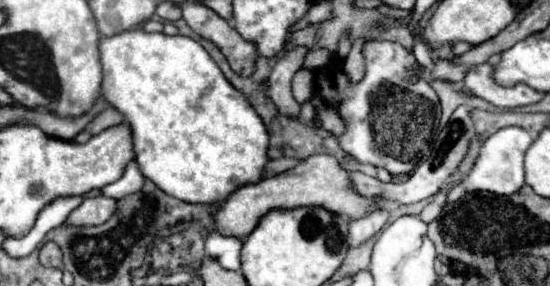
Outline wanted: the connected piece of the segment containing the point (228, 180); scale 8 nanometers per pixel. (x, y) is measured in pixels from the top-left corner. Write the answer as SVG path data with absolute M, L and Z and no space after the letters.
M131 28L113 36L101 36L99 38L99 54L101 54L101 66L103 66L103 82L101 82L101 96L123 116L123 122L131 128L133 138L133 152L135 162L145 178L155 182L163 192L183 200L183 202L203 202L203 204L221 204L231 190L237 190L239 186L245 186L247 182L257 182L263 178L263 162L267 162L267 146L269 136L263 126L263 120L257 116L253 106L227 82L219 66L213 62L213 58L207 54L207 50L187 36L167 36L163 32L145 32L141 28Z

